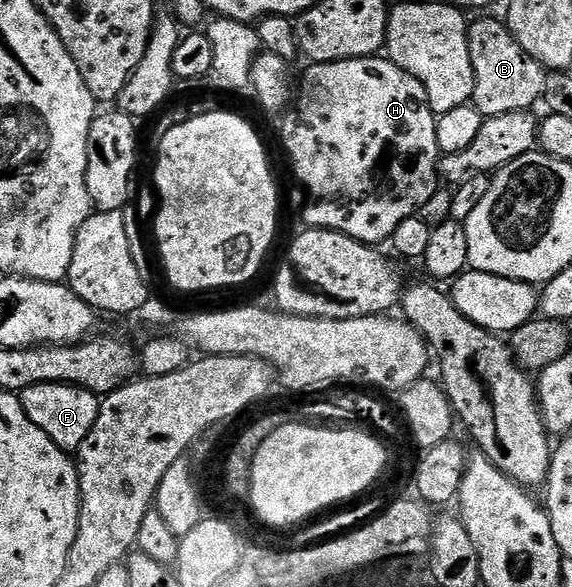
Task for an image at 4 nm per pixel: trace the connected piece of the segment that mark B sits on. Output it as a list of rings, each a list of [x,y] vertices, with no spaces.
[[[502,19],[499,20],[474,20],[470,21],[469,27],[467,29],[467,41],[469,42],[469,54],[471,55],[471,61],[473,62],[473,74],[475,75],[475,89],[471,95],[471,100],[473,101],[474,108],[479,111],[484,118],[489,116],[500,116],[501,114],[511,114],[513,112],[525,112],[534,109],[534,104],[537,105],[543,99],[543,87],[548,78],[548,73],[545,71],[542,64],[536,62],[536,60],[526,52],[517,42],[517,38],[513,38],[513,34],[507,28],[506,23]]]

